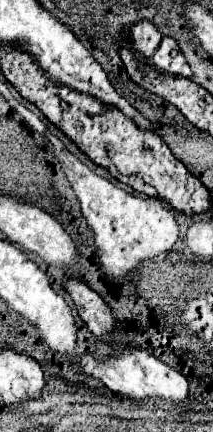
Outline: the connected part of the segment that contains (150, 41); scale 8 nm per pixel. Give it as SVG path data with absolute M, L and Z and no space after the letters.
M138 20L136 24L130 26L130 40L132 40L134 50L140 54L140 58L148 60L154 54L154 50L158 48L162 34L154 22Z

